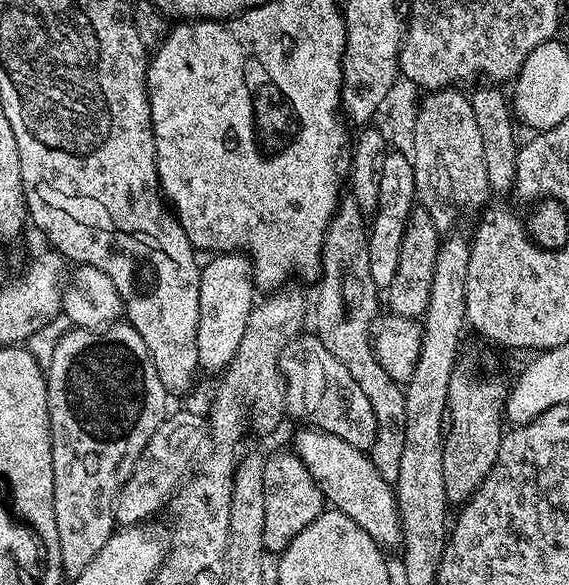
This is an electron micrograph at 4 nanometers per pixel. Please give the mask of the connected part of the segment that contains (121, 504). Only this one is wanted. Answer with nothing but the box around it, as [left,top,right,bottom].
[116,410,210,527]

